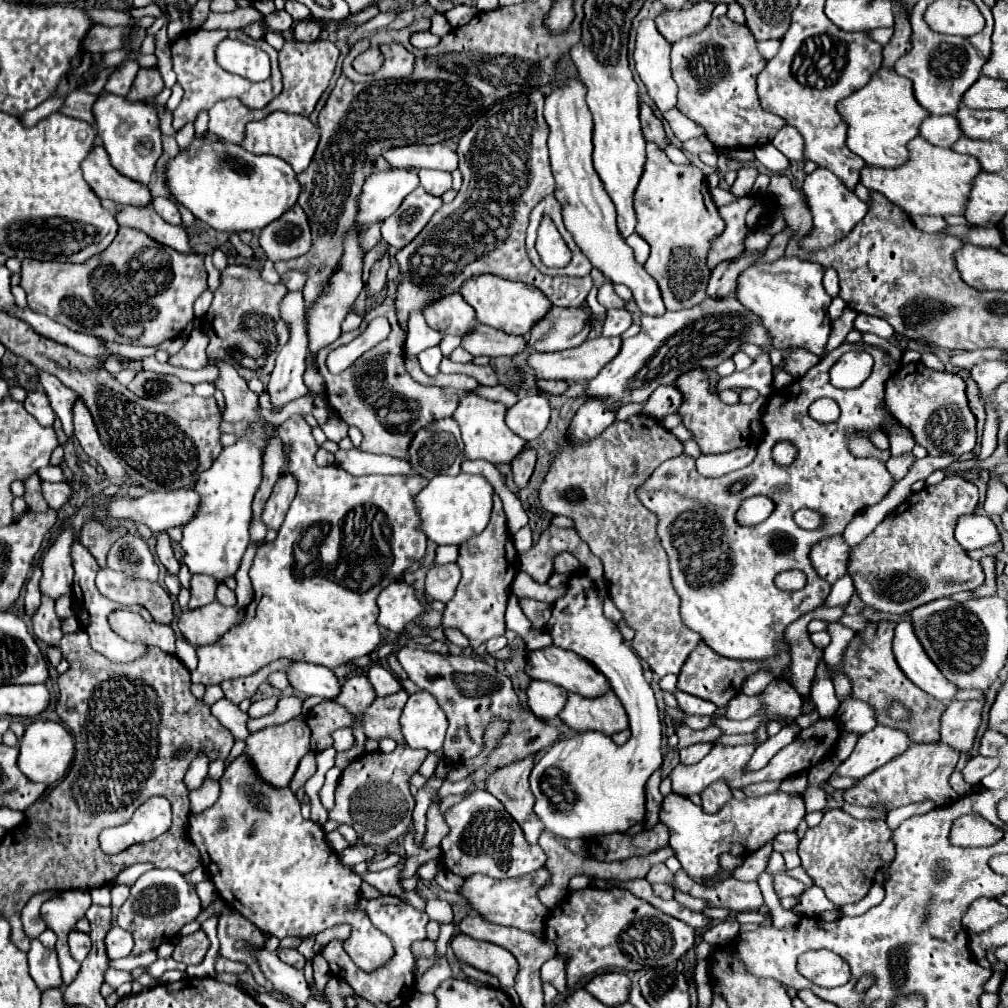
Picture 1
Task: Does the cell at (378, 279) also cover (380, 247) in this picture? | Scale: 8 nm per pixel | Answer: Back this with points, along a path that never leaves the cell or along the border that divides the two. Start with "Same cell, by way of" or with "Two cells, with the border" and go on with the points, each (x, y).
Two cells, with the border (365, 285), (368, 282), (368, 279), (370, 278), (370, 273), (373, 269), (373, 266), (377, 262), (380, 262), (384, 258), (384, 255), (387, 254)

